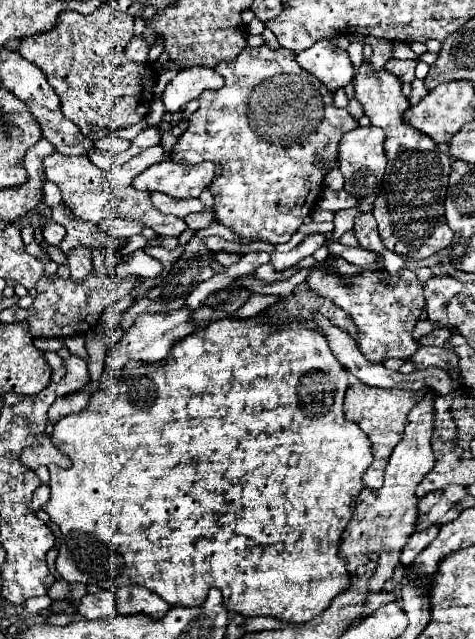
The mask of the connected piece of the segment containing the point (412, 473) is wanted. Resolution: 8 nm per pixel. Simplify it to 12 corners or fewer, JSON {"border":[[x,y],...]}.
{"border":[[433,397],[407,417],[381,489],[363,489],[343,533],[349,571],[379,553],[391,579],[415,531],[415,489],[433,469]]}

